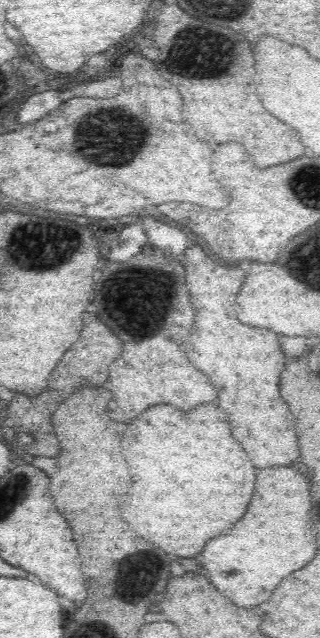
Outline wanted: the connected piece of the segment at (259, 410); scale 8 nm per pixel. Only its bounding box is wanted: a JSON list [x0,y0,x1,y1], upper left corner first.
[181,244,300,466]

